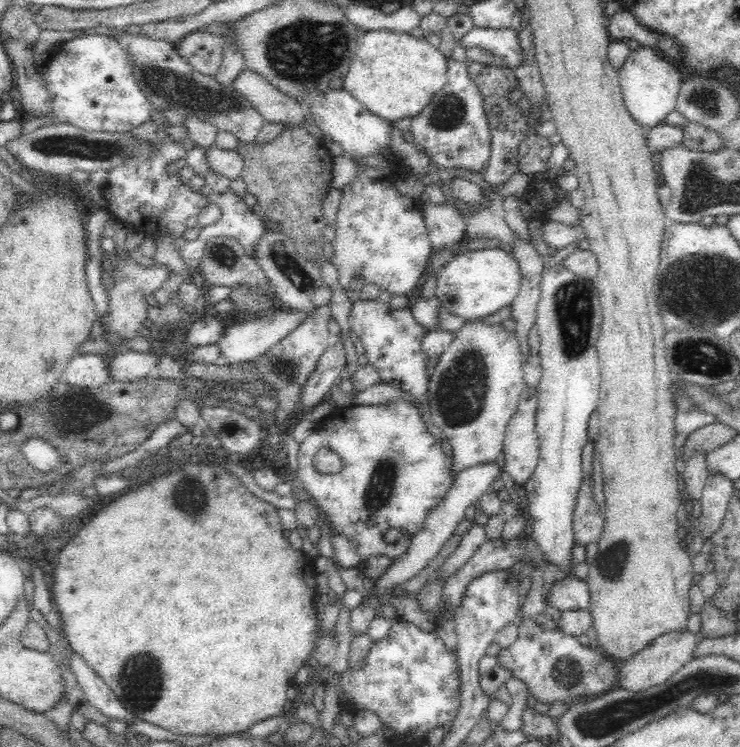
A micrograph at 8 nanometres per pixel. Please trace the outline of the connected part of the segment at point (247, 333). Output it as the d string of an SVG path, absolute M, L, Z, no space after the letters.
M279 304L279 307L274 310L274 312L270 312L268 316L258 316L258 318L254 318L254 320L244 320L244 322L236 323L234 326L230 326L226 328L224 334L218 340L217 345L220 347L220 364L224 364L226 366L232 366L236 363L245 363L252 360L254 357L261 355L263 352L266 352L271 346L274 346L279 340L282 340L289 332L292 332L296 327L298 327L303 321L312 314L315 314L317 310L314 312L303 312L303 310L292 310L283 307Z

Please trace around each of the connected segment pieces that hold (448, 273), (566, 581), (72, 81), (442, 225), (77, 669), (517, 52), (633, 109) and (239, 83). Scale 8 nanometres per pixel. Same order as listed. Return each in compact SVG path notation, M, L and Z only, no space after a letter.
M500 248L463 251L462 254L451 258L451 260L439 270L435 296L441 303L441 310L458 314L458 316L462 316L467 321L480 320L483 317L495 314L504 306L511 305L520 293L522 280L517 261Z
M566 576L554 581L547 596L548 604L560 611L588 609L590 591L588 583L576 576Z
M102 34L82 35L68 42L62 42L56 56L49 60L46 74L42 74L46 81L46 88L50 95L51 112L60 123L75 126L88 132L124 133L140 124L151 120L151 103L145 92L138 88L133 77L133 61L129 60L126 51L120 49L118 41L112 36Z
M418 202L431 246L436 249L450 249L466 236L466 225L459 210L444 202Z
M68 645L66 646L71 672L82 687L89 704L111 719L126 723L135 722L136 719L126 711L124 705L118 700L114 691L104 682L104 679L100 678L96 671L78 653L72 651Z
M474 26L459 43L465 49L478 47L489 53L500 55L506 67L515 69L516 66L524 64L524 58L526 58L517 34L510 27L491 30L491 28Z
M640 45L631 50L617 73L626 109L644 128L659 125L670 112L675 111L684 73L678 62L666 60L658 48Z
M245 68L233 80L233 85L264 117L266 123L293 124L296 127L304 124L304 104L272 86L257 72Z

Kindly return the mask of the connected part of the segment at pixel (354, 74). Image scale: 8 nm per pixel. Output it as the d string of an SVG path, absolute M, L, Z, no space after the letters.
M368 30L359 38L350 68L345 74L344 88L372 114L391 123L399 118L417 115L447 82L448 61L442 52L423 38L388 30Z

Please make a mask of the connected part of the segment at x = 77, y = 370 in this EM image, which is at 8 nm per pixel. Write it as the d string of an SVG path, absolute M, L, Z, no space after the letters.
M78 353L69 360L62 379L78 388L100 388L112 381L108 358L101 354Z

